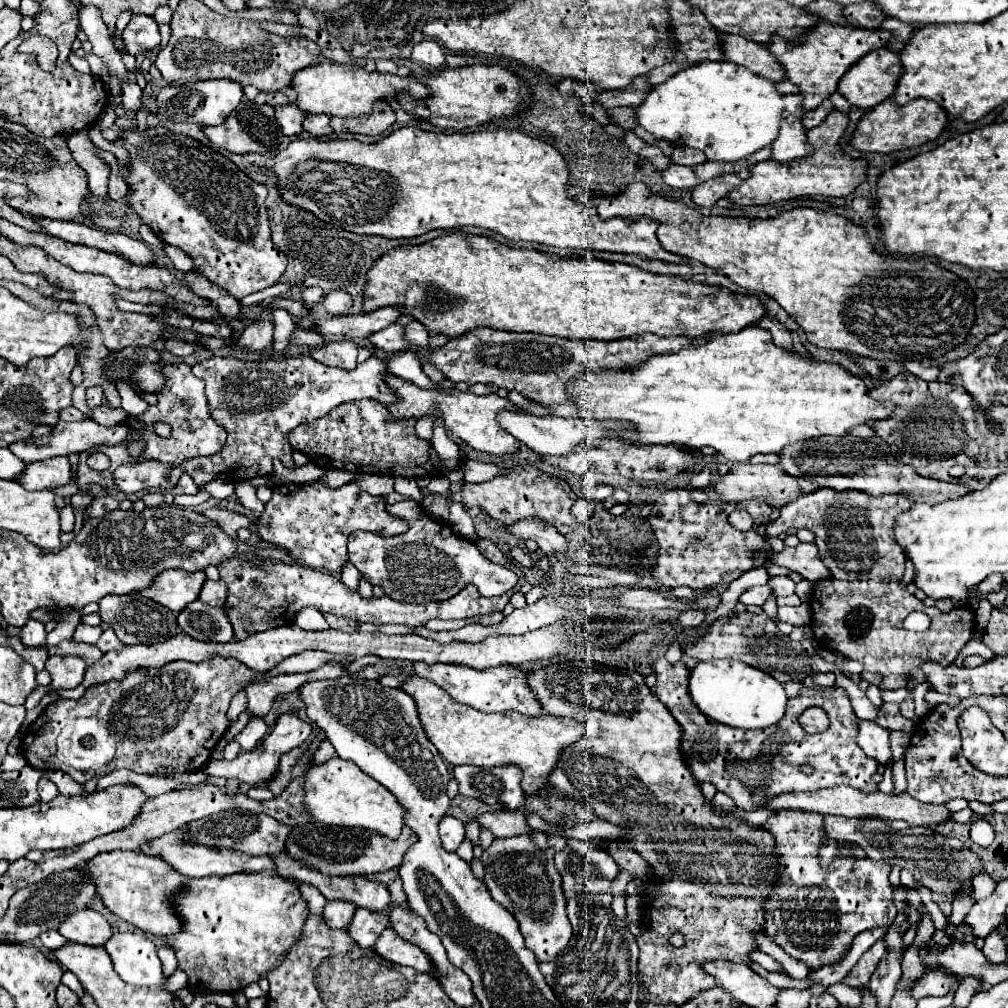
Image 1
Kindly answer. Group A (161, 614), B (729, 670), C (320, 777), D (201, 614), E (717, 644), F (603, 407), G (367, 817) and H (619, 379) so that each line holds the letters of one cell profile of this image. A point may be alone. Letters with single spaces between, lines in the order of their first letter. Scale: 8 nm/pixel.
A
B
C G
D
E
F H

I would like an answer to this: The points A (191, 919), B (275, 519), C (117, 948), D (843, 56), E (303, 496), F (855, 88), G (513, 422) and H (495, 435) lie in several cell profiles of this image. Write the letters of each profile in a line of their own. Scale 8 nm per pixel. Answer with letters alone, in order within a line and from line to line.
A
B E
C
D
F
G
H

